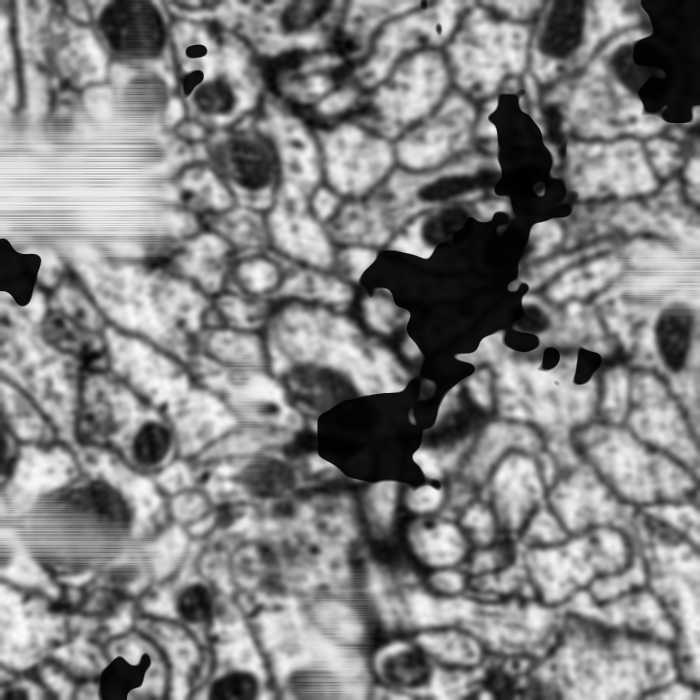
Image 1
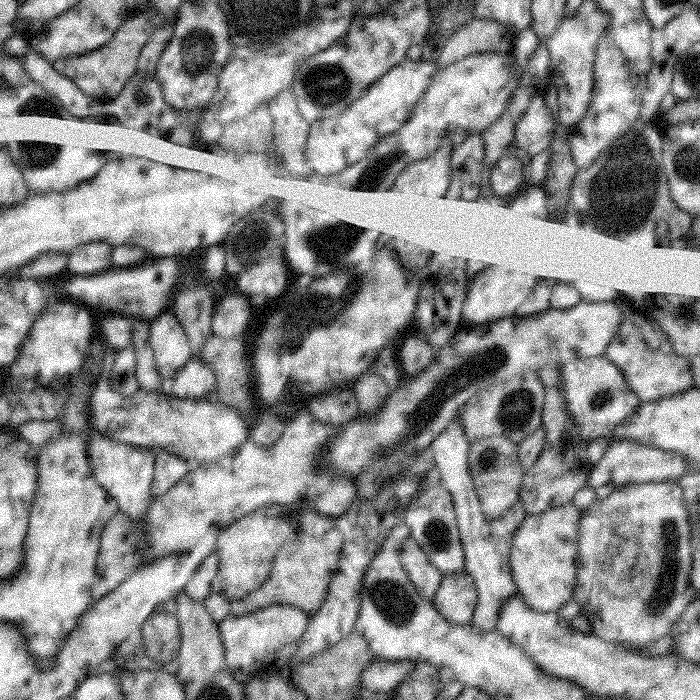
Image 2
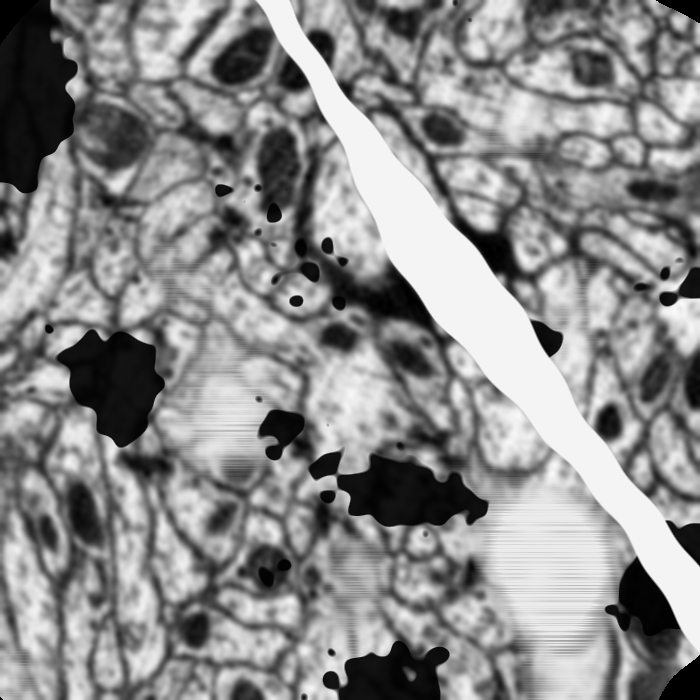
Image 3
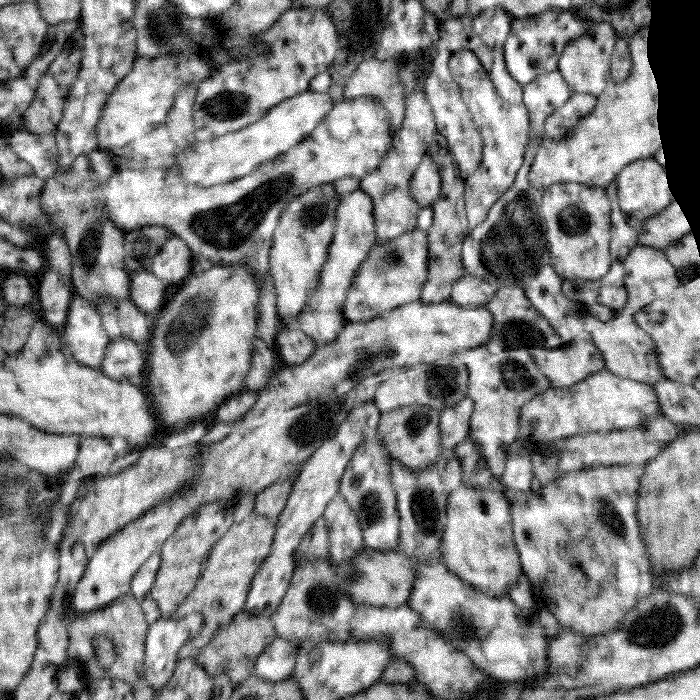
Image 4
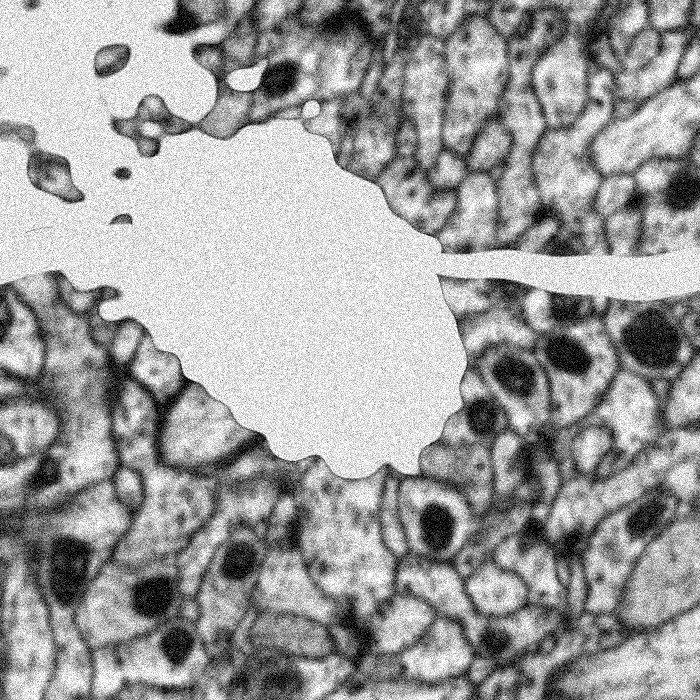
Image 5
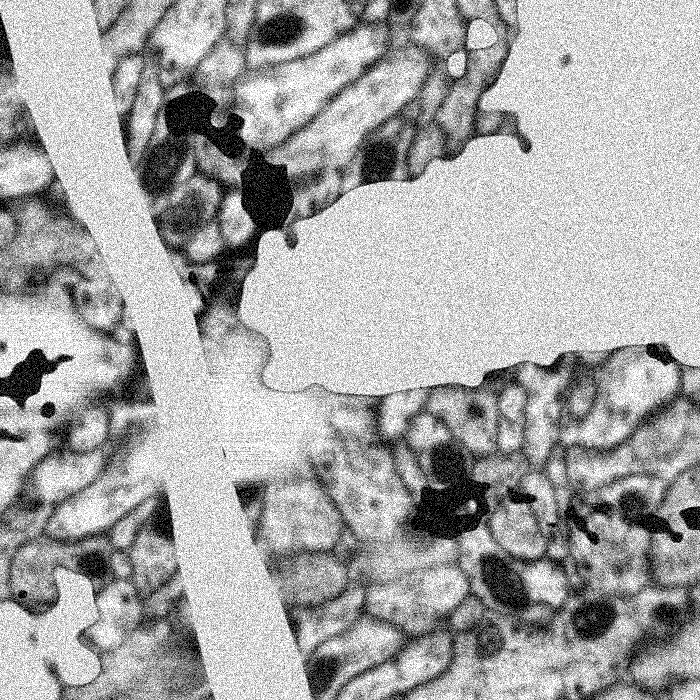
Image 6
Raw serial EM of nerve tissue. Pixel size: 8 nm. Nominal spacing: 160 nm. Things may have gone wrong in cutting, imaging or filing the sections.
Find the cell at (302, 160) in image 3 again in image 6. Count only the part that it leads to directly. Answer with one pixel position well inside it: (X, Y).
(123, 533)

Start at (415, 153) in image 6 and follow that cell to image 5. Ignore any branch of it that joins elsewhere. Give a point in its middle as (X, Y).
(448, 171)

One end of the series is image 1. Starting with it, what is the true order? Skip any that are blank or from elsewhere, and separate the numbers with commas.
1, 2, 4, 6, 5, 3

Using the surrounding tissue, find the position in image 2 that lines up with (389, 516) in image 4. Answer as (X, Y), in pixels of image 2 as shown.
(460, 540)

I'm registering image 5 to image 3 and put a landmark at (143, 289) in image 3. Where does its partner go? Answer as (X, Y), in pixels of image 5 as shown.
(398, 571)

